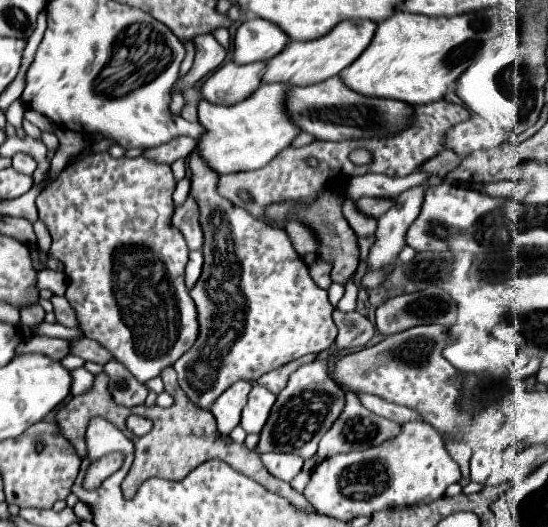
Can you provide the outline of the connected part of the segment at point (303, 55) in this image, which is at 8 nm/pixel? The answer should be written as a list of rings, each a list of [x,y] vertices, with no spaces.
[[[350,19],[338,23],[328,35],[314,41],[296,43],[290,41],[278,55],[266,61],[262,83],[286,83],[286,85],[312,85],[338,75],[346,65],[350,65],[372,41],[376,23],[368,19]]]

